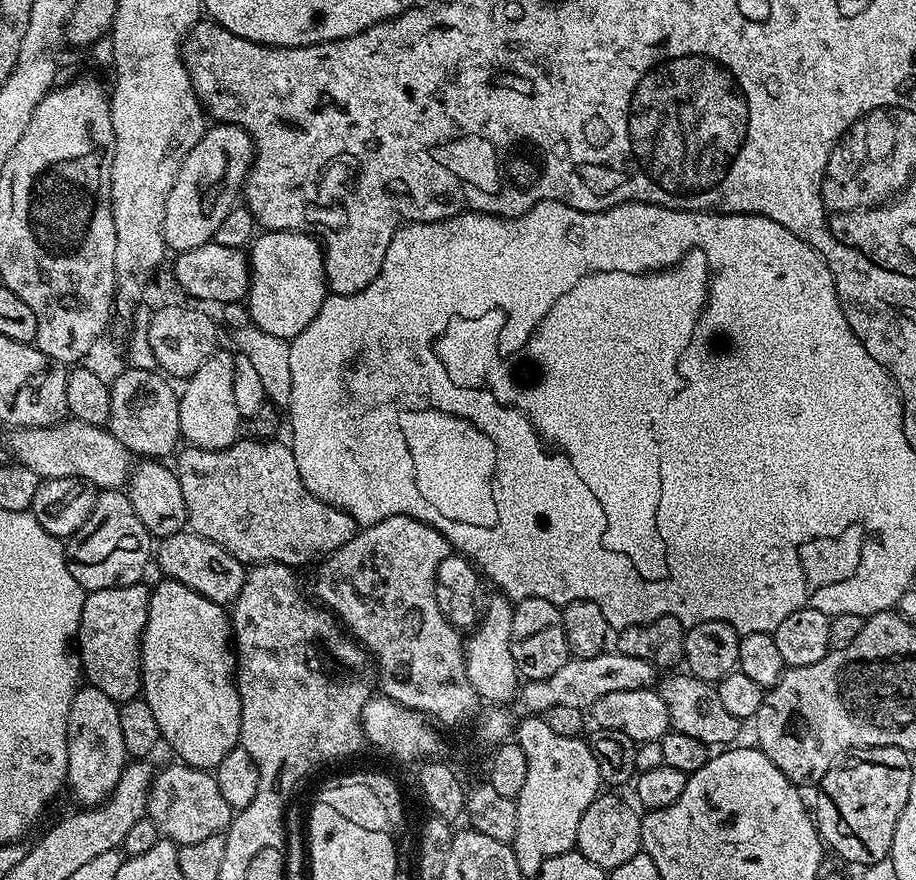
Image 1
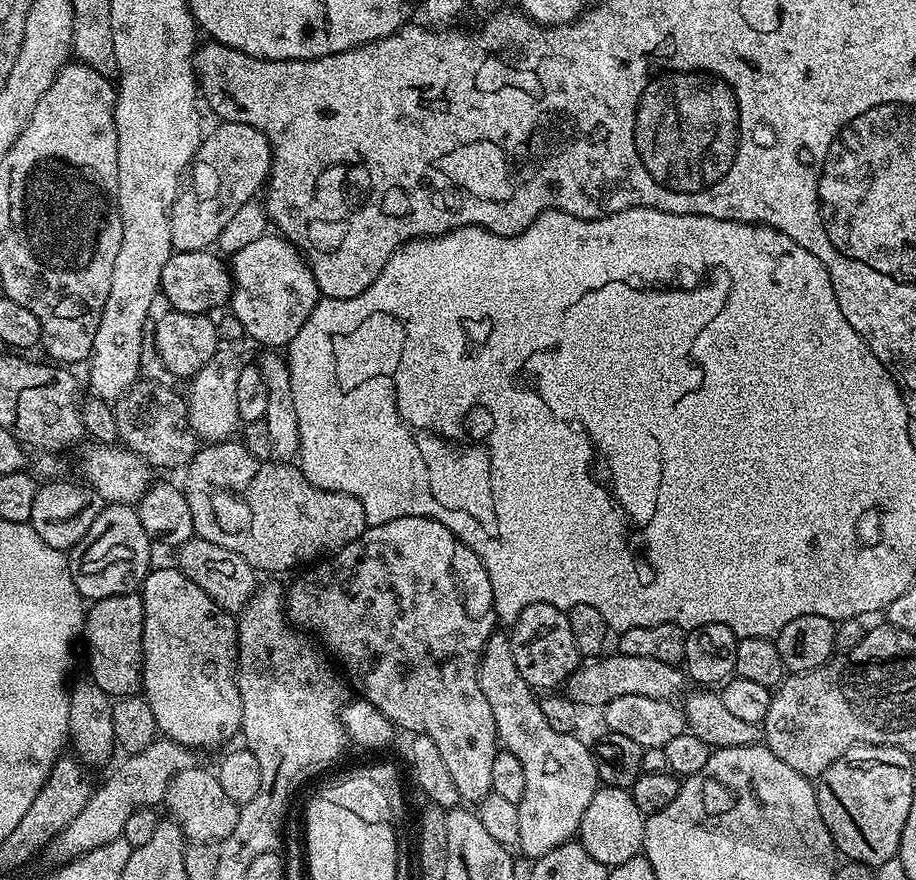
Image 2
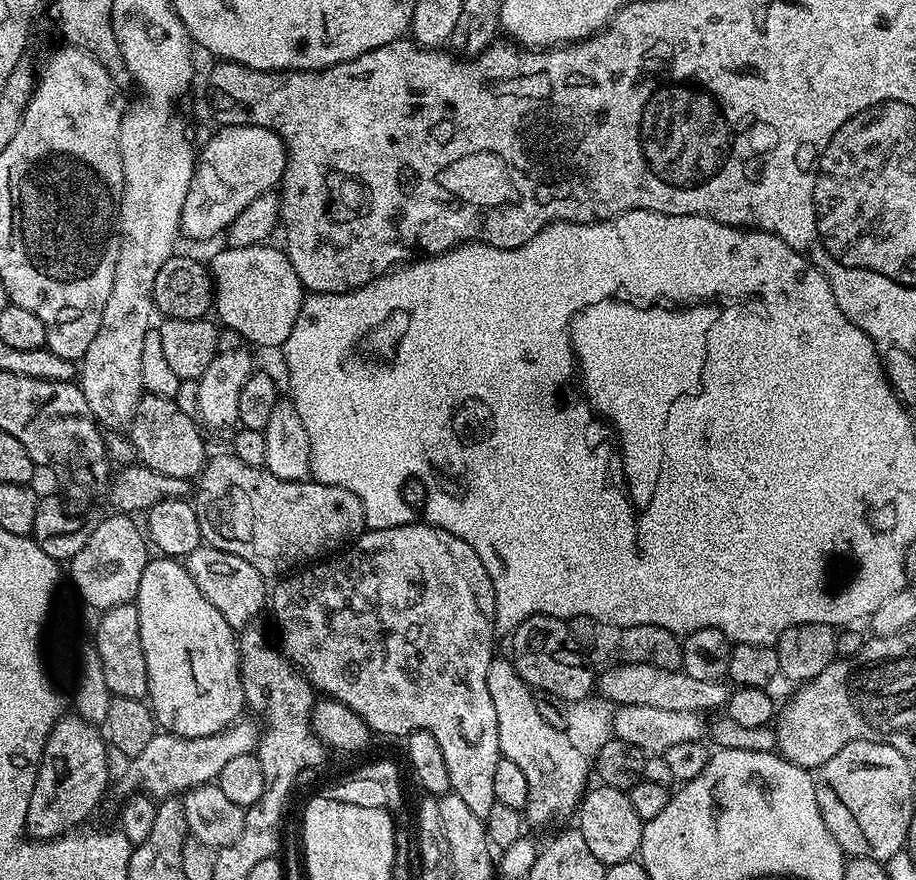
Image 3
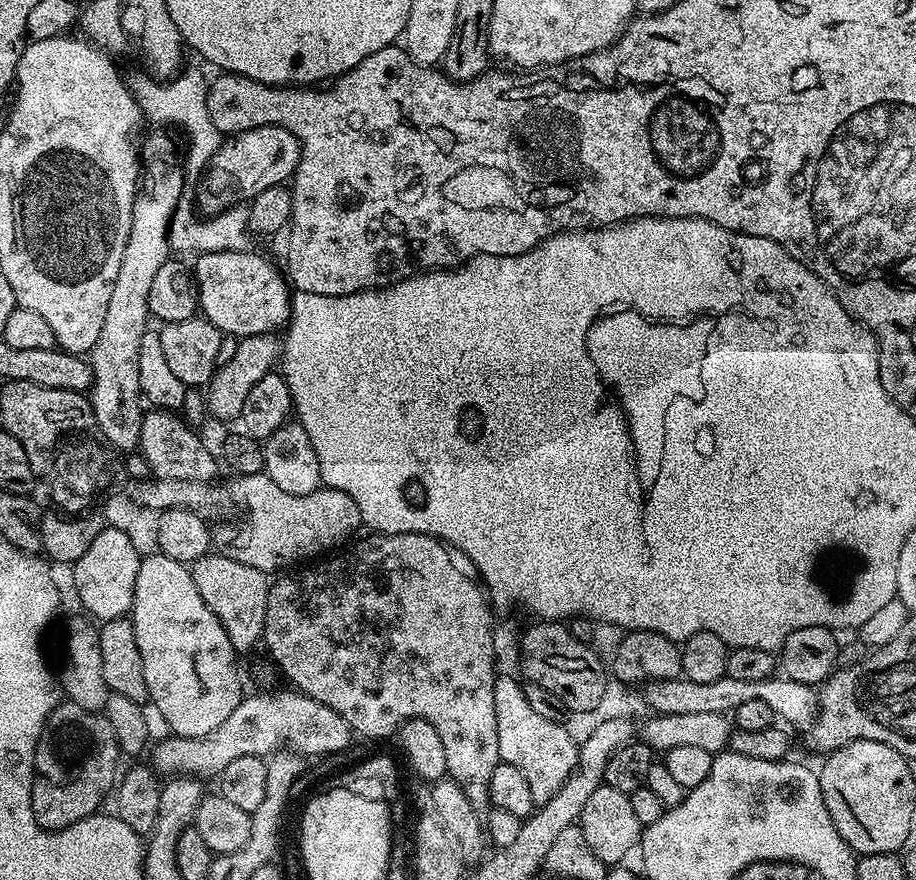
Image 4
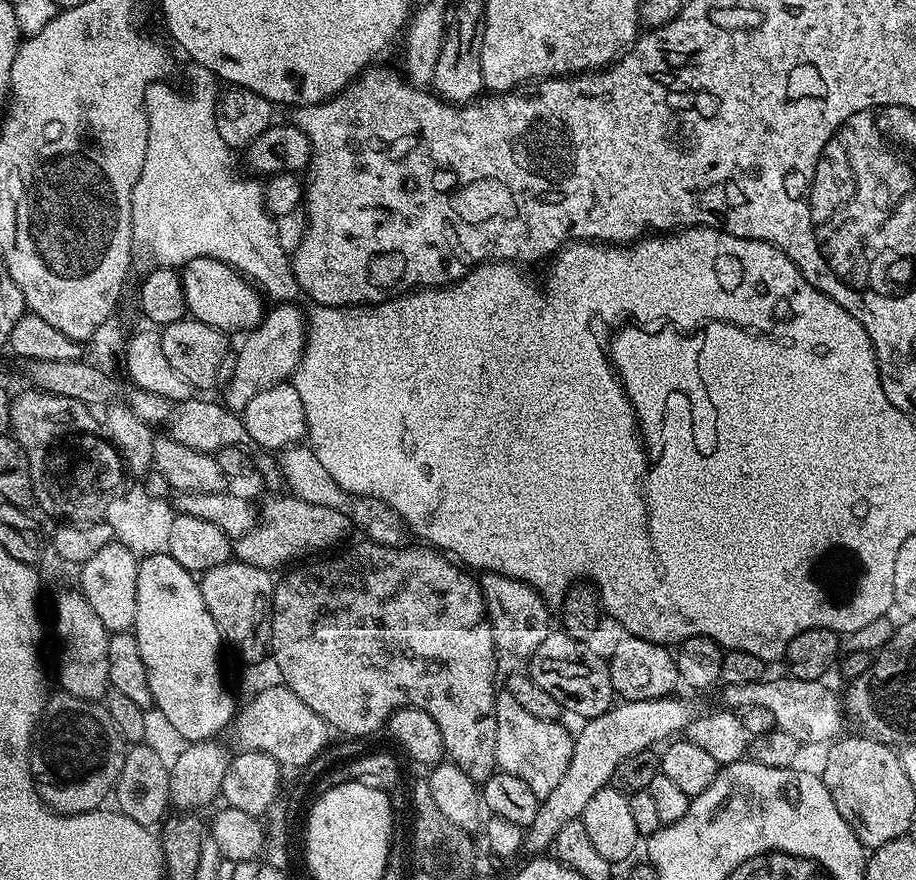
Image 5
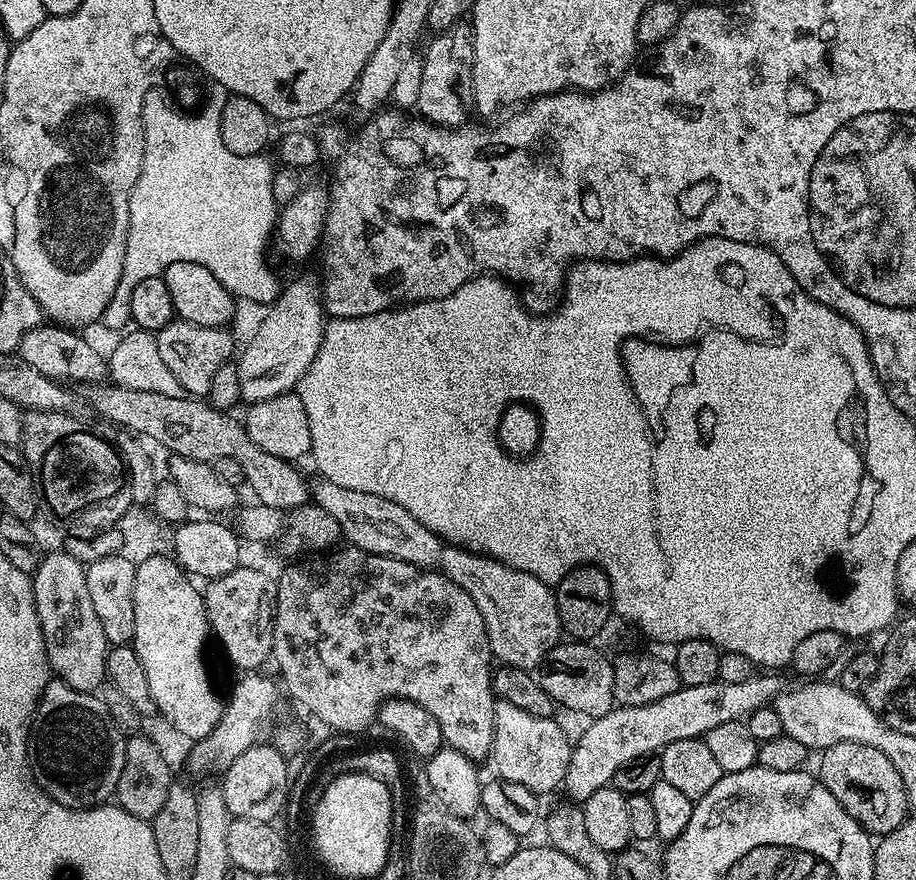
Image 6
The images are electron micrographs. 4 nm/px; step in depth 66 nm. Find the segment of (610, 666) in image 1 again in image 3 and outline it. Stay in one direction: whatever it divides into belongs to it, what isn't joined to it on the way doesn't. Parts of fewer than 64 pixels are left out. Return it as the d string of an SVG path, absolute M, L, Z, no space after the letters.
M616 662L613 668L599 673L598 692L601 697L612 700L616 706L654 706L657 710L690 710L709 714L708 712L714 711L715 708L723 709L727 705L730 688L724 680L690 678L690 674L682 670L675 672L662 670L658 666Z

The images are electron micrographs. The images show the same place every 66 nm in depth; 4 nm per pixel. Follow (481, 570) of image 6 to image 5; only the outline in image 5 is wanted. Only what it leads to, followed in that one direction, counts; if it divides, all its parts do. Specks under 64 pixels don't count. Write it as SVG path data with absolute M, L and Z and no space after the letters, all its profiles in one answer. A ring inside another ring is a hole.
M303 443L293 444L291 448L283 449L278 456L278 467L283 483L288 484L287 491L291 495L297 496L302 502L314 502L314 506L330 506L332 510L338 510L346 514L349 525L353 529L361 528L365 532L367 539L374 544L394 544L397 546L405 543L406 525L402 517L386 502L382 502L373 496L353 496L351 492L342 490L334 478L330 478L330 473L326 471L326 466L318 462L316 453L311 447ZM486 572L479 577L478 583L484 595L486 618L492 624L492 637L501 653L530 658L542 642L546 642L550 631L548 625L549 601L539 592L521 580L503 576L497 572Z

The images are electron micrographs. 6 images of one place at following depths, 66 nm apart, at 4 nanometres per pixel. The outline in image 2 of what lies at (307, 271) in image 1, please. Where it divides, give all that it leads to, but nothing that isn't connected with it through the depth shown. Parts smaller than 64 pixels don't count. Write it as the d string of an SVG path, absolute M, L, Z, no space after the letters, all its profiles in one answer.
M279 234L263 236L258 242L250 242L250 246L231 253L230 271L230 310L242 322L245 337L272 348L268 350L288 345L322 298L303 252Z

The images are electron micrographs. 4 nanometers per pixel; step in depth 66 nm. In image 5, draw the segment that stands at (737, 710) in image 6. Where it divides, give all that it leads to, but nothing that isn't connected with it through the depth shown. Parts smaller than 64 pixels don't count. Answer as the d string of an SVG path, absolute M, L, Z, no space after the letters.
M671 696L662 699L621 701L603 714L585 721L582 724L582 730L577 731L573 739L570 765L567 766L566 772L562 774L558 786L554 786L554 790L550 790L550 794L541 799L538 814L534 814L534 822L530 822L530 826L525 831L524 848L527 851L530 850L529 853L532 854L547 853L556 843L558 830L562 830L562 826L566 826L566 822L581 819L586 810L586 805L590 803L590 798L594 798L594 794L598 794L598 790L611 785L613 772L623 758L628 758L630 754L636 752L645 752L655 747L654 744L662 741L662 743L665 743L668 739L683 733L697 714L698 709L692 703L680 700L678 696Z

